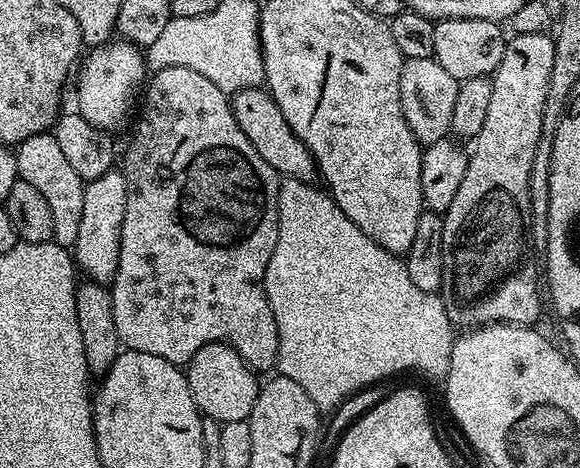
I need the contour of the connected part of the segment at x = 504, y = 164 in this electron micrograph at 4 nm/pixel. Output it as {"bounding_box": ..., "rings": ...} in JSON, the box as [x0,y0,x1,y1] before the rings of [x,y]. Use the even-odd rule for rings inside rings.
{"bounding_box":[440,32,555,330],"rings":[[[549,32],[543,34],[513,34],[505,41],[503,50],[503,62],[493,72],[491,77],[491,103],[487,105],[487,119],[484,120],[479,134],[475,137],[475,143],[469,152],[467,162],[467,174],[463,174],[463,183],[455,194],[455,202],[446,208],[443,213],[443,282],[441,283],[440,298],[445,304],[447,318],[450,324],[461,330],[472,330],[487,324],[504,322],[506,324],[519,324],[533,326],[541,316],[541,296],[543,300],[543,288],[537,285],[537,268],[539,272],[539,260],[535,255],[535,249],[529,239],[529,219],[531,218],[531,202],[528,198],[528,176],[531,170],[531,162],[534,157],[535,146],[538,145],[540,127],[542,125],[544,103],[547,99],[548,82],[551,80],[551,66],[554,65],[555,40]]]}

